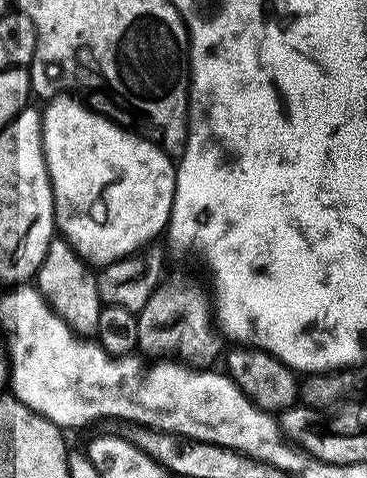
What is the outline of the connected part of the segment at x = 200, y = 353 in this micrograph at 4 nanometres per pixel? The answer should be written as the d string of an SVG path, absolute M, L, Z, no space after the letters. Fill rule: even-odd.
M160 287L137 313L138 343L136 350L149 361L170 359L190 367L192 370L208 370L215 365L217 357L224 352L220 336L205 319L203 299L189 291L171 291ZM187 309L187 311L183 311ZM181 319L181 321L176 321Z

